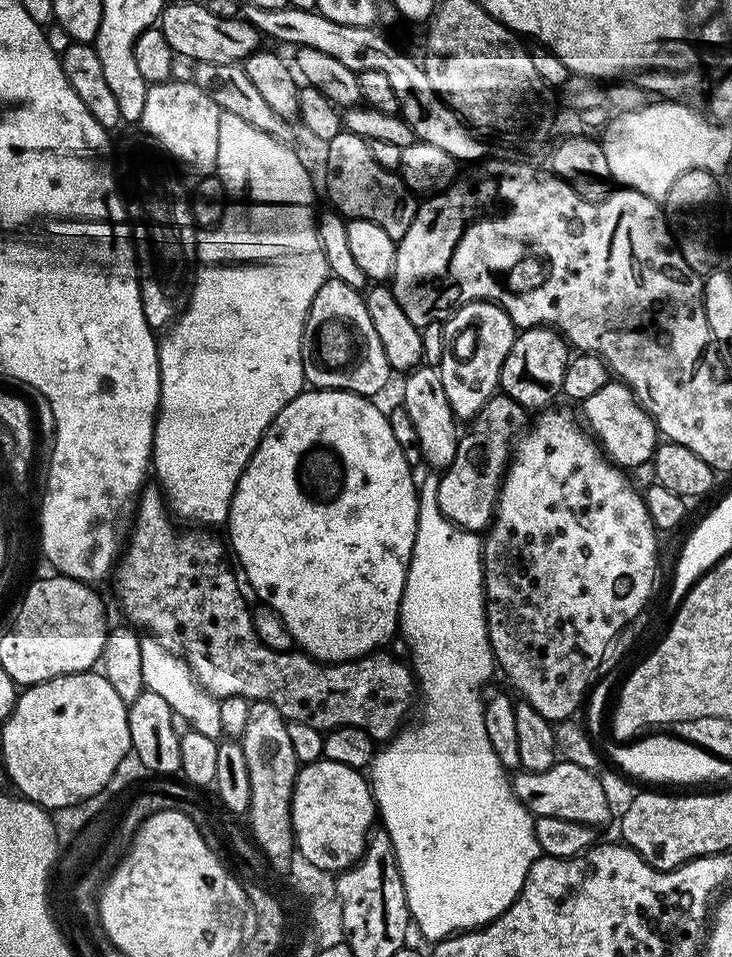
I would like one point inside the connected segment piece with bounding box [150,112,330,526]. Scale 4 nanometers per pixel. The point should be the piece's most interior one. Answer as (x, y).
(233, 361)

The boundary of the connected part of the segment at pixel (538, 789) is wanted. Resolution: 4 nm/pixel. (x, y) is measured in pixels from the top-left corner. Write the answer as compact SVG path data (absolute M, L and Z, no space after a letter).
M567 758L561 759L551 772L521 771L519 775L514 780L514 791L533 817L566 818L570 822L597 826L606 823L612 812L608 805L608 792L596 777L597 773L580 764L571 764Z

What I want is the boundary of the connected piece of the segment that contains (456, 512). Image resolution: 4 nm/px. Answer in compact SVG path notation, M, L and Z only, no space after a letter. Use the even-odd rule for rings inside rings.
M503 394L491 396L467 425L468 436L457 439L454 462L439 473L436 481L436 497L442 514L459 528L480 534L492 523L500 485L510 463L510 449L526 424L524 416L526 410L514 398Z

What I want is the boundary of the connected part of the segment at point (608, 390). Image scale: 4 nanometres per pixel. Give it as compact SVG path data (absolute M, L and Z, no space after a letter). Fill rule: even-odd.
M610 382L602 386L598 394L590 394L590 398L582 402L582 408L587 427L594 433L595 439L602 445L603 451L613 464L625 470L633 470L639 464L647 465L655 456L658 447L656 421L638 403L627 384Z

